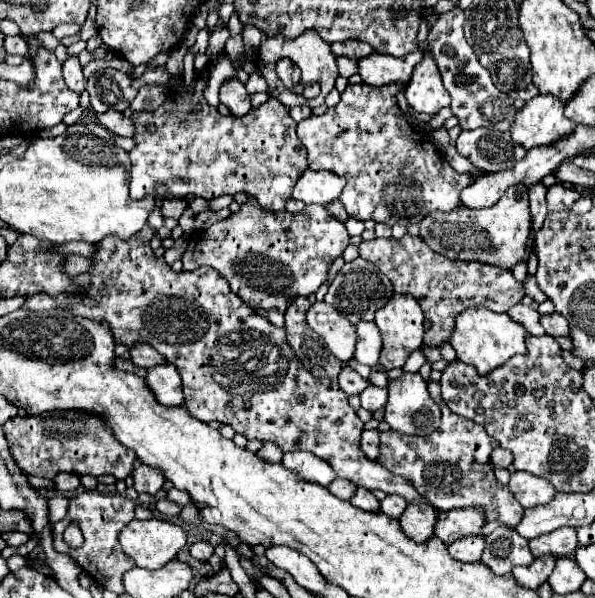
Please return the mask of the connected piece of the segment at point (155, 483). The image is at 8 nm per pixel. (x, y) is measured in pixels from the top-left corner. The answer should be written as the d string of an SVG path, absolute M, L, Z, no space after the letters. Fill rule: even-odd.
M138 463L138 465L134 467L132 479L134 479L134 489L136 489L138 493L150 493L150 495L158 493L158 491L162 489L164 481L166 481L160 469L148 467L148 465L142 465L142 463Z

